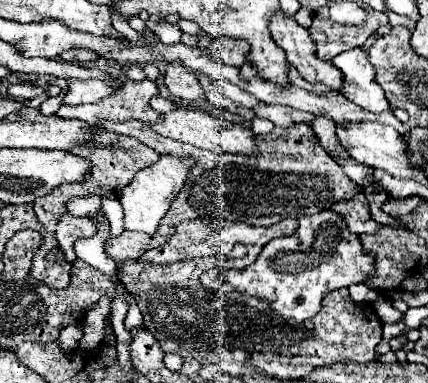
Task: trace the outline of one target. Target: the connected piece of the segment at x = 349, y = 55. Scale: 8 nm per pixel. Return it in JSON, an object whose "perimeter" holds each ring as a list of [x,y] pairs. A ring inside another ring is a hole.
{"perimeter":[[[364,47],[344,51],[332,59],[332,63],[344,73],[342,95],[366,111],[382,113],[392,111],[390,101],[384,97],[382,87],[374,81],[374,67],[370,53]]]}

